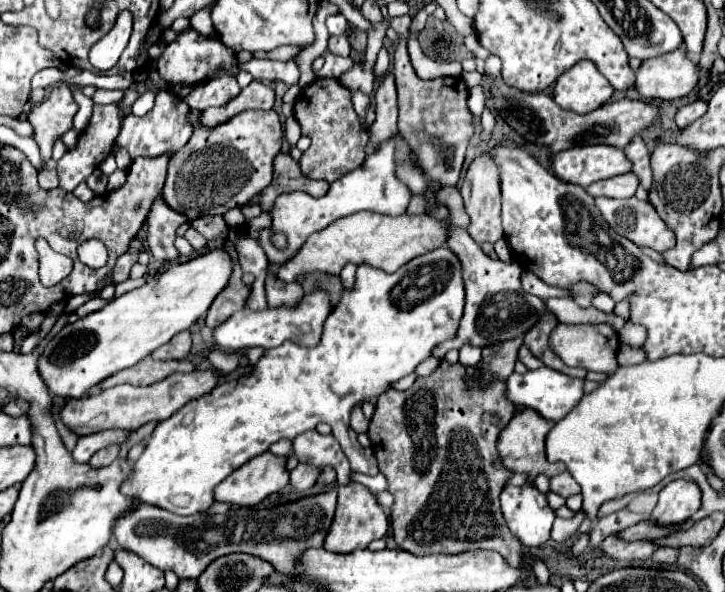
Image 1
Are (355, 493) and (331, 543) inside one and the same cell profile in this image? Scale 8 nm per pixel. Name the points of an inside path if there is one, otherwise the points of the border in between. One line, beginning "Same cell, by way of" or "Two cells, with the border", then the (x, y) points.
Same cell, by way of (344, 518)

